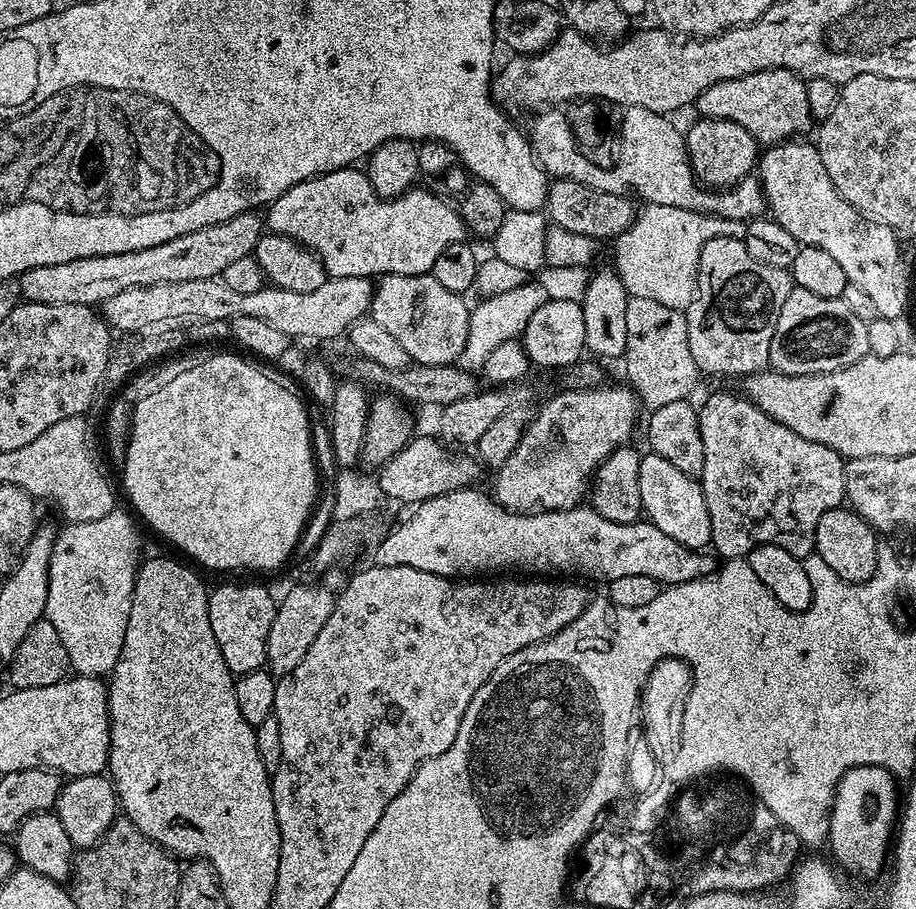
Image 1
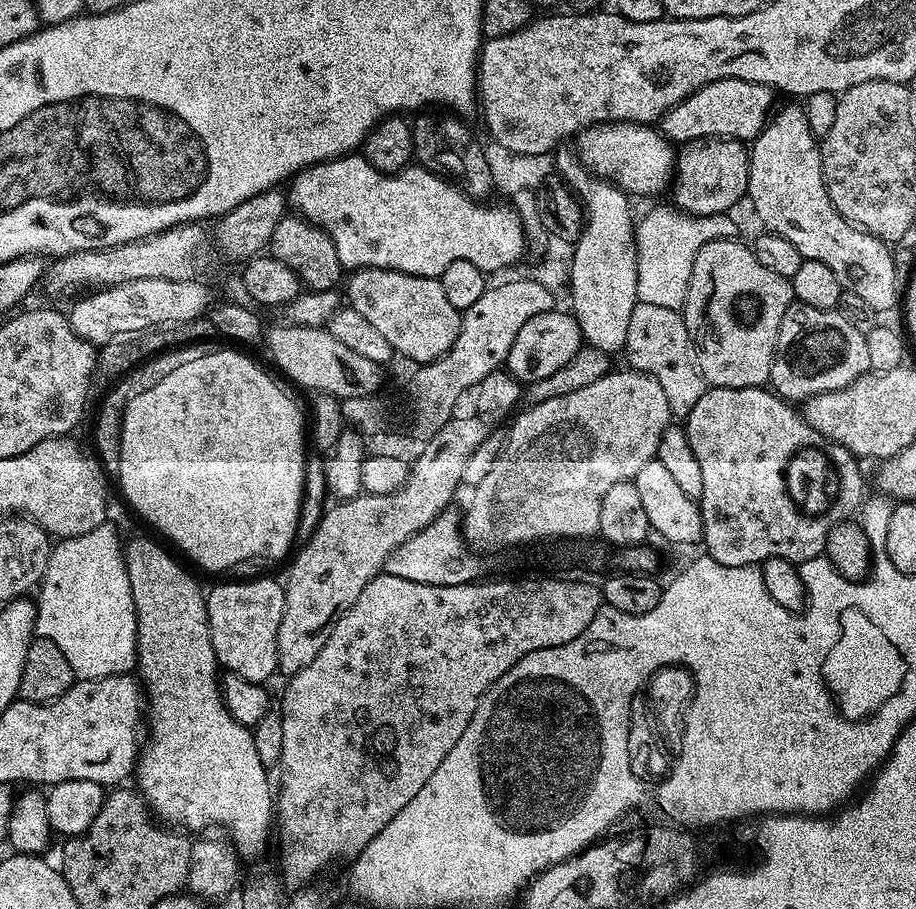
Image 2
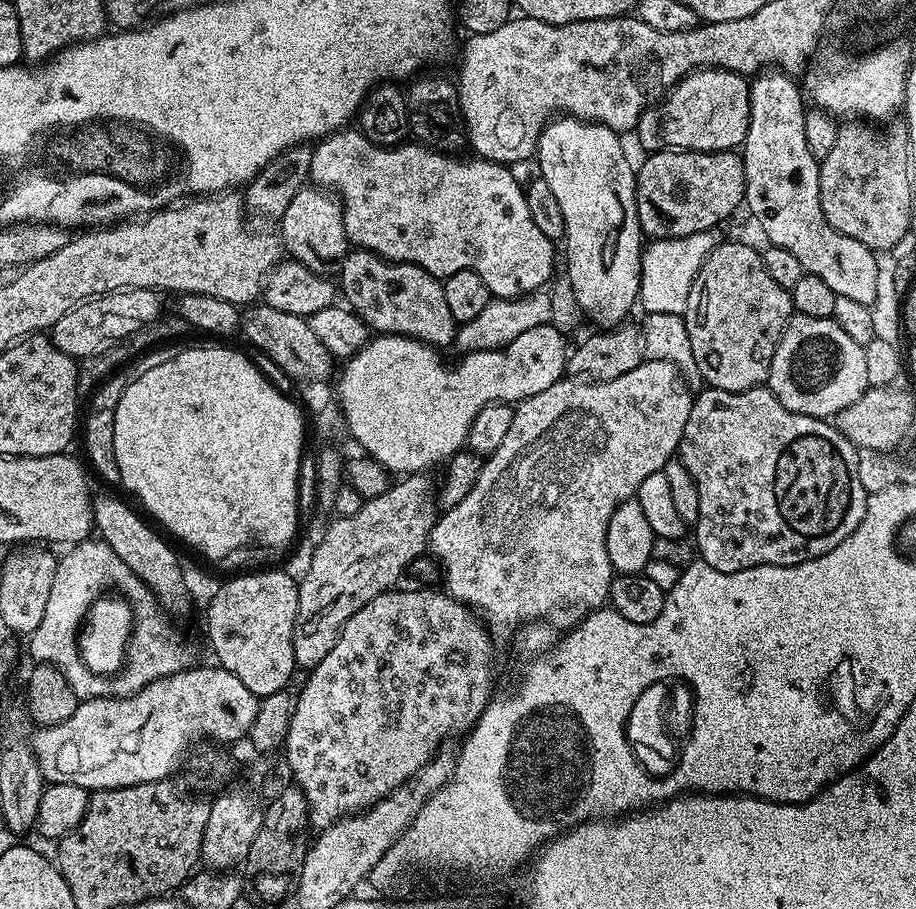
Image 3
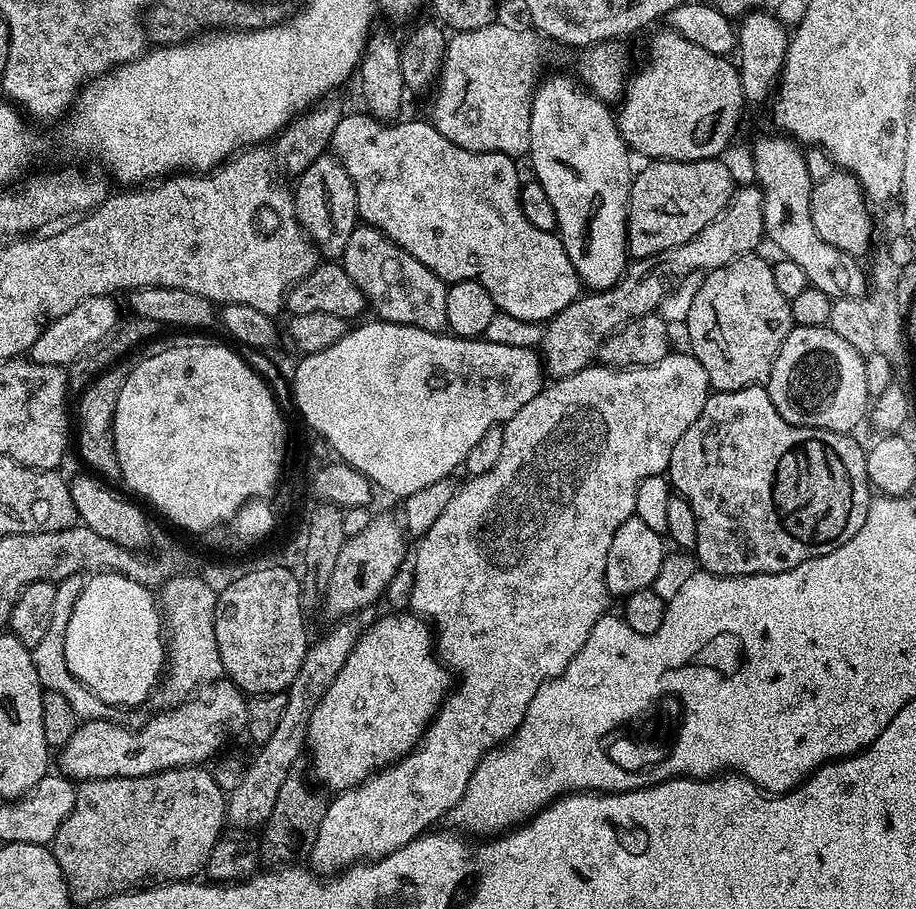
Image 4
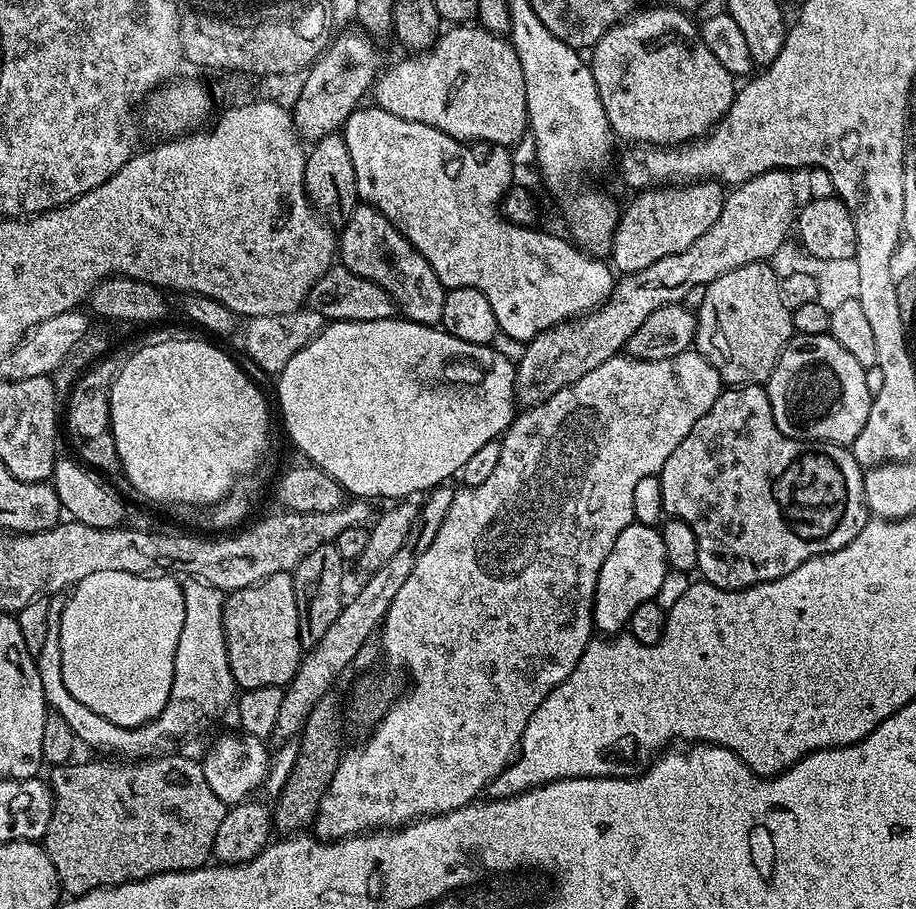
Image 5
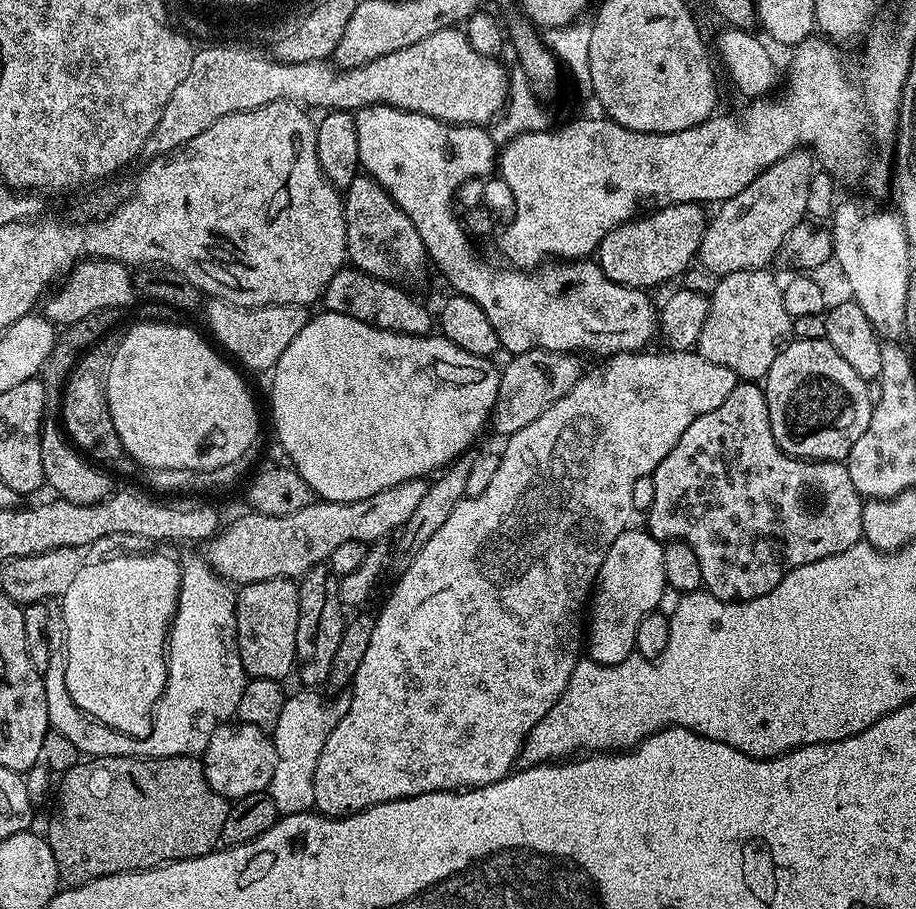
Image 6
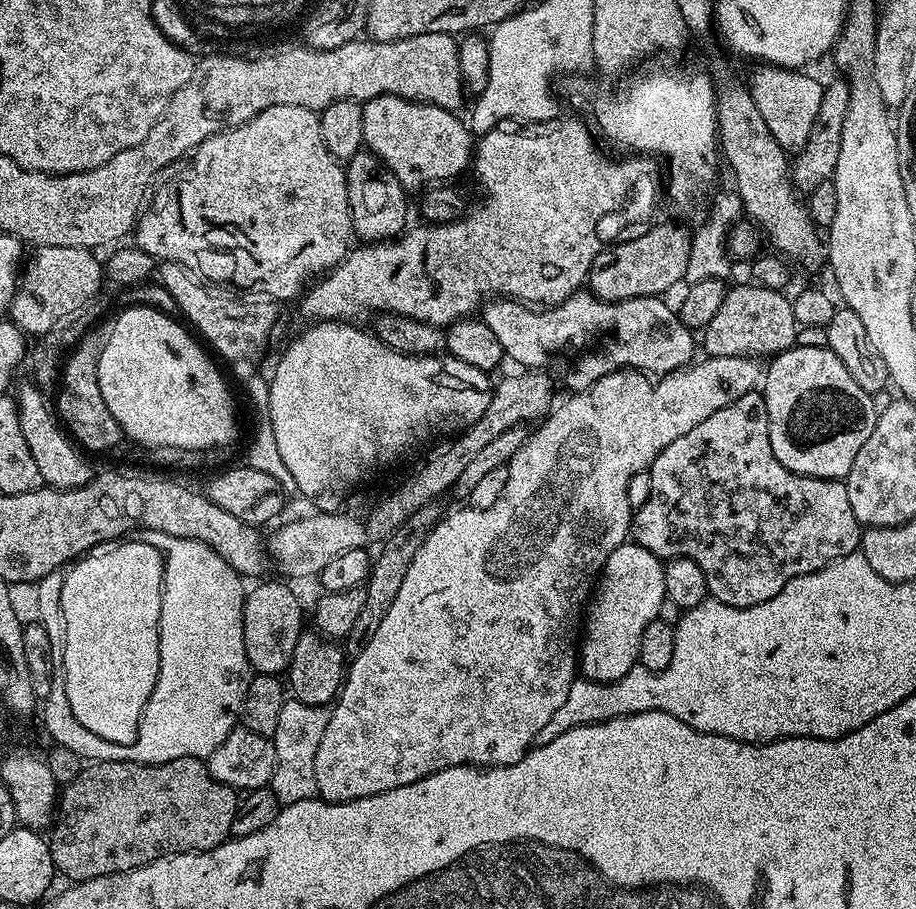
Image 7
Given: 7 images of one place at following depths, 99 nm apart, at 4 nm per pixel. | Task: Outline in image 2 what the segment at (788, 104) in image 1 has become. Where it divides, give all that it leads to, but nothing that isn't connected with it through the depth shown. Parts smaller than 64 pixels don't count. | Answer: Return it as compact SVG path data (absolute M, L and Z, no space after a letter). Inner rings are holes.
M715 80L671 108L659 121L658 127L664 137L676 146L683 146L692 140L713 138L751 142L768 123L774 111L772 96L773 89L767 84L745 80Z

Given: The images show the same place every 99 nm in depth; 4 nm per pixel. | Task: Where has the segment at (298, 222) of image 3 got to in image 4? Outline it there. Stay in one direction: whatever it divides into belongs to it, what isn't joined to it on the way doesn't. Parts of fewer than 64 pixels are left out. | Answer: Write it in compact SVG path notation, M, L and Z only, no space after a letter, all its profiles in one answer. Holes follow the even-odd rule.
M335 154L314 158L304 173L295 177L294 199L298 222L304 227L308 239L315 244L317 253L329 261L339 261L346 250L346 241L350 239L350 234L354 234L358 223L356 184L350 174L346 174L340 159Z

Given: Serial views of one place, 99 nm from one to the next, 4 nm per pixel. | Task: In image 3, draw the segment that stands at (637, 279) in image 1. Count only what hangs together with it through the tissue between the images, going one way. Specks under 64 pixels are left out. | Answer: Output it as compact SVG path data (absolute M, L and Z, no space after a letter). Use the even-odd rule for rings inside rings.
M717 229L684 235L682 238L649 241L641 251L639 305L645 313L683 315L689 302L690 286L713 249L721 243Z

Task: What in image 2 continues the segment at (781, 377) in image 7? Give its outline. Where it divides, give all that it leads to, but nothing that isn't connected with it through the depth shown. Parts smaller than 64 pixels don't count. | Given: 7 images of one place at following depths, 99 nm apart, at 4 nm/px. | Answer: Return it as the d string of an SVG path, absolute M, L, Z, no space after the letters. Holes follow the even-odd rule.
M793 302L782 318L772 363L771 391L789 402L842 390L870 369L866 335L859 332L839 310L814 310Z

